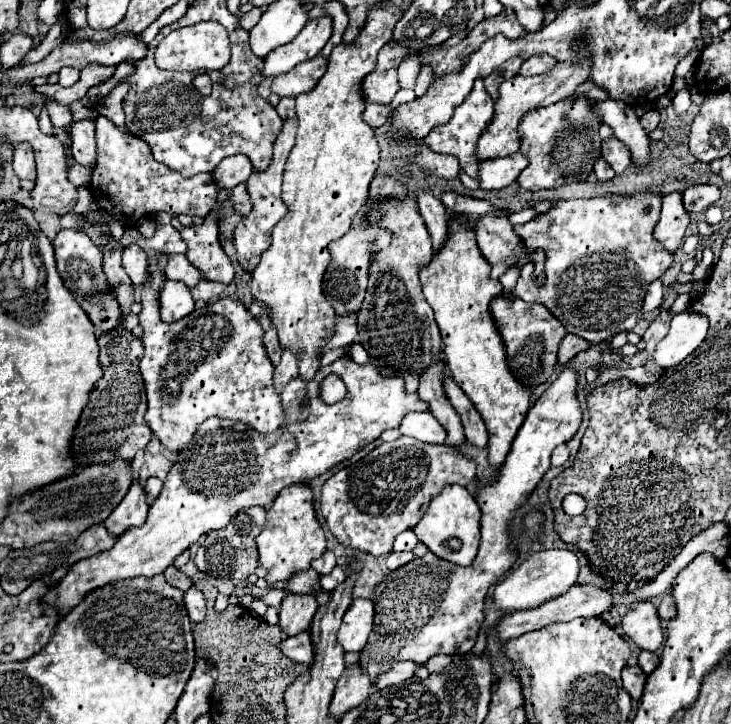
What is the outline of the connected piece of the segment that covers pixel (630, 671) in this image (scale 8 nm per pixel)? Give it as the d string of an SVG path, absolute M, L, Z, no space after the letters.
M626 666L626 668L622 670L622 682L624 682L624 690L626 690L634 700L642 698L646 674L642 672L640 666Z

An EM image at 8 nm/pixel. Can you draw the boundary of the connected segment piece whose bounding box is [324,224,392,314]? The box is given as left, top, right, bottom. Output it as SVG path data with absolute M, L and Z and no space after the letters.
M372 224L372 226L364 226L364 228L352 228L340 240L330 244L332 264L328 266L328 272L324 276L324 296L332 304L336 314L354 312L360 308L360 304L364 300L366 284L368 284L368 270L372 264L372 256L376 250L386 248L390 244L390 240L392 240L392 232L388 228Z

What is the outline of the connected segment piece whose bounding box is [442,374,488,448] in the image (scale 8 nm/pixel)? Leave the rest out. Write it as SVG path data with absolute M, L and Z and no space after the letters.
M448 374L444 376L442 386L444 386L444 394L446 394L448 402L454 406L454 410L458 412L458 416L462 420L466 440L478 448L484 448L488 442L488 432L486 432L484 420L478 414L478 410L474 408L474 404L468 400L468 396L456 386L456 382Z

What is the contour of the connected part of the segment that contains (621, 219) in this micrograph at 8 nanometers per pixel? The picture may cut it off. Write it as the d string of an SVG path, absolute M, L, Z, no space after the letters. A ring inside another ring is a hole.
M658 192L552 202L548 212L514 226L530 252L546 252L546 282L540 288L534 284L534 266L528 262L522 266L512 294L524 302L544 304L568 332L592 344L632 330L640 318L646 286L672 264L672 254L664 252L662 244L652 236L652 228L660 220L660 204L662 194ZM646 206L650 206L648 212L644 212Z

